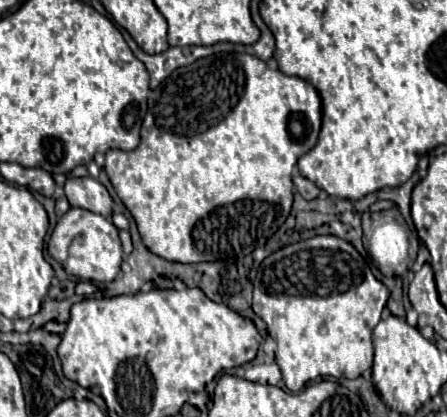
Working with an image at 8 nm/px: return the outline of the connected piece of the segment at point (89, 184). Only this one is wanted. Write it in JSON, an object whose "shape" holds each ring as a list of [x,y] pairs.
{"shape":[[[80,177],[80,179],[68,179],[64,185],[66,199],[72,207],[82,207],[92,213],[110,217],[112,211],[112,197],[108,189],[92,179],[92,177]]]}

